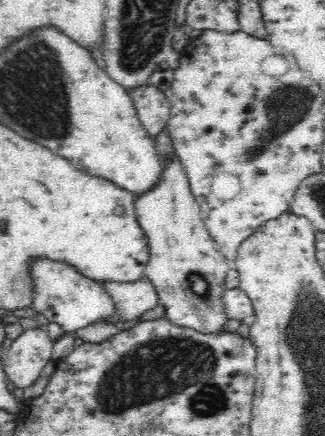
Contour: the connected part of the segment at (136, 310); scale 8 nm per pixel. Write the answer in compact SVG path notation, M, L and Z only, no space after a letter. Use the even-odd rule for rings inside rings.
M143 278L132 283L104 282L103 286L116 304L114 316L106 320L105 323L115 323L121 320L121 323L136 324L138 320L161 317L158 302L156 304L150 302L150 296L157 298L157 294L149 280ZM146 308L148 308L148 312L144 312ZM150 308L156 308L156 310L150 310ZM130 320L134 320L135 323Z

